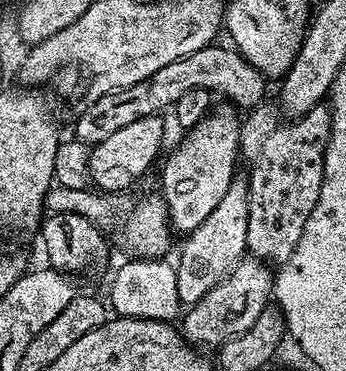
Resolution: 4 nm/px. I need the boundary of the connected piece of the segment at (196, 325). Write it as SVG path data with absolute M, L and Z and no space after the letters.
M245 258L234 266L234 270L206 298L202 298L196 304L191 305L183 313L182 331L184 339L201 349L219 349L230 338L250 330L254 326L258 314L262 314L264 308L269 307L274 296L274 272L265 261L255 258Z

